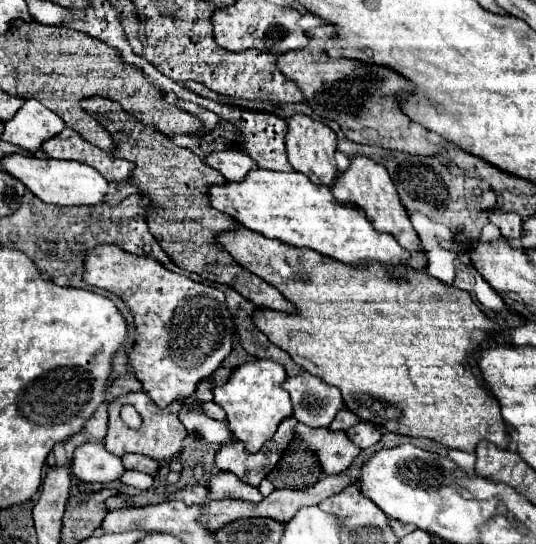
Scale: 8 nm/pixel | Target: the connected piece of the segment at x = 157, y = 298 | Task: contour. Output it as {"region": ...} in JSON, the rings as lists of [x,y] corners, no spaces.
{"region":[[[100,244],[88,250],[84,256],[84,282],[96,288],[118,294],[130,308],[136,322],[136,344],[128,354],[136,378],[142,382],[144,392],[154,400],[156,406],[166,408],[174,400],[190,398],[196,394],[196,386],[210,378],[224,358],[232,352],[232,340],[236,336],[236,324],[228,310],[226,296],[218,288],[202,282],[194,282],[182,274],[170,272],[152,256],[136,256],[124,252],[116,244]]]}

